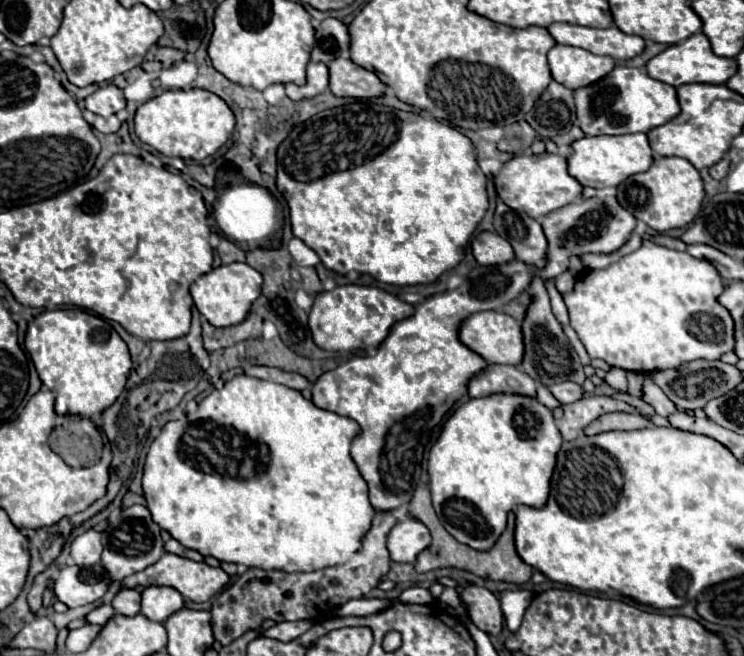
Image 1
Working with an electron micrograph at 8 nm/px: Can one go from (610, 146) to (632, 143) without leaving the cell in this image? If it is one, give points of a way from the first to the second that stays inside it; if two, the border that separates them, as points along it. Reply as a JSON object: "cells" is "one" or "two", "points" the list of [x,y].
{"cells":"one","points":[[627,147]]}

